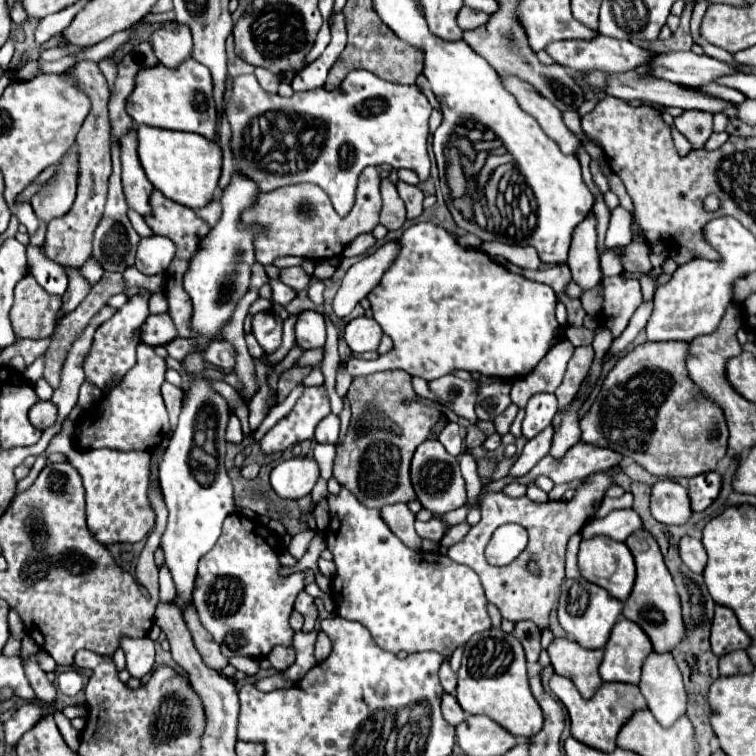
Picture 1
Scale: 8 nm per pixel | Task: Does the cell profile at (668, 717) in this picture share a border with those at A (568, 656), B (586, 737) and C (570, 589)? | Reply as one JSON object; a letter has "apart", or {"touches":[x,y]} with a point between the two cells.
{"A":"apart","B":{"touches":[642,695]},"C":"apart"}

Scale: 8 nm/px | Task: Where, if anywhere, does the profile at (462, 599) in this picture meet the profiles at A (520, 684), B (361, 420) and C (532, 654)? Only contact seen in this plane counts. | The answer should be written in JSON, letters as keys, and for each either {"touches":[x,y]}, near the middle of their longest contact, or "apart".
{"A":{"touches":[477,632]},"B":{"touches":[358,500]},"C":"apart"}

